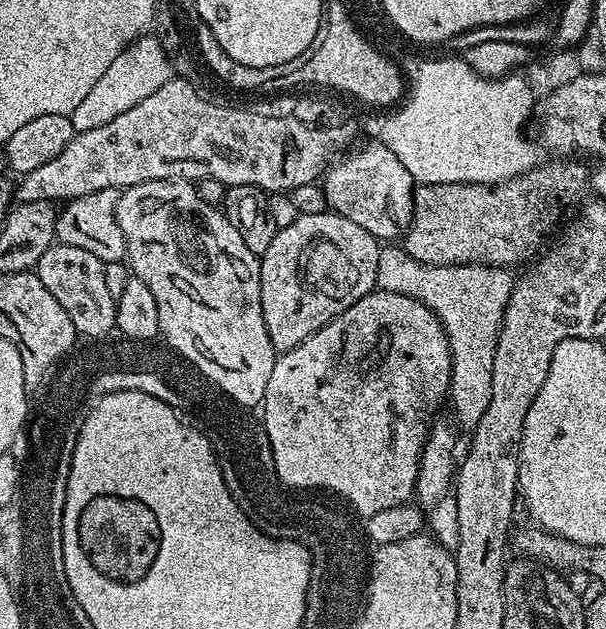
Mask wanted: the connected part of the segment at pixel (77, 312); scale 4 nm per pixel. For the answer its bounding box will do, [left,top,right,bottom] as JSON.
[34,243,116,333]

